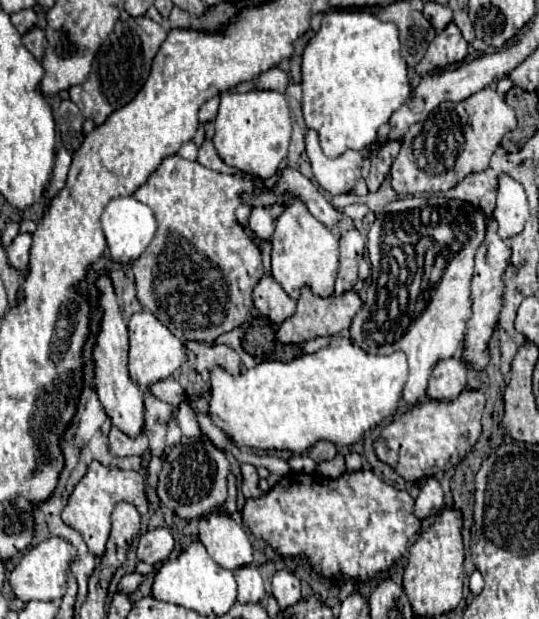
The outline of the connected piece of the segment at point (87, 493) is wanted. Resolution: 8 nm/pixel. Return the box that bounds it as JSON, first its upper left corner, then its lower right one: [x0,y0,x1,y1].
[62,461,148,555]

